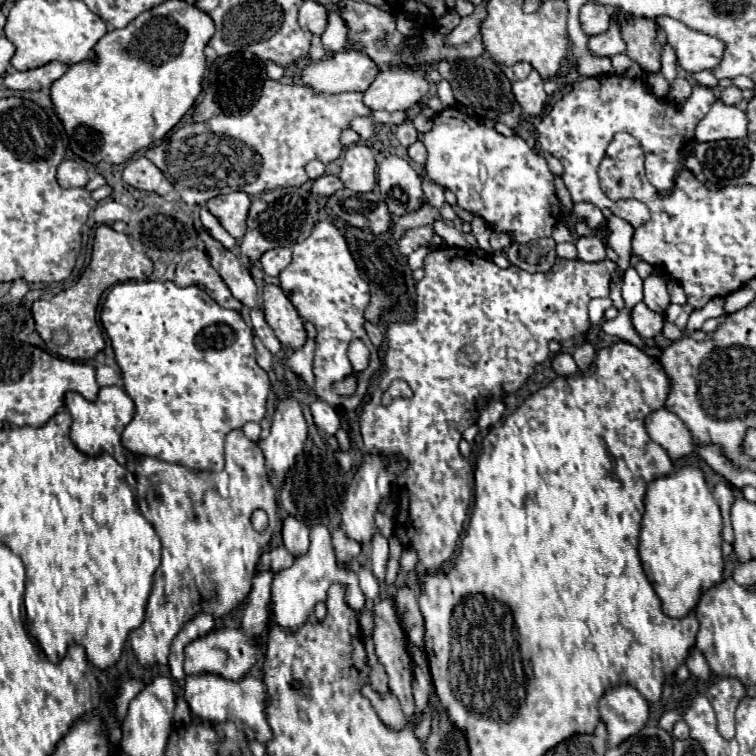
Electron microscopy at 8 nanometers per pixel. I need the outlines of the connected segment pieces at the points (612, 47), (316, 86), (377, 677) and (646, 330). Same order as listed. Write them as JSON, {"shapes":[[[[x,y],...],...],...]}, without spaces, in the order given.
{"shapes":[[[[614,10],[612,16],[610,16],[610,28],[602,34],[596,34],[596,36],[590,36],[588,40],[588,46],[590,50],[596,54],[596,56],[616,56],[616,54],[622,54],[626,50],[626,44],[622,40],[622,34],[620,34],[620,26],[616,24],[616,18],[618,16],[626,16],[626,20],[632,20],[630,14],[622,12],[622,10]]],[[[342,50],[332,54],[332,58],[306,64],[302,68],[302,82],[312,88],[314,94],[366,92],[378,70],[368,56]]],[[[364,640],[366,652],[368,652],[368,660],[372,664],[372,676],[370,676],[370,686],[378,692],[388,692],[388,674],[382,666],[382,662],[378,660],[376,652],[374,652],[374,642],[372,640]]],[[[638,302],[632,308],[632,324],[636,328],[636,332],[644,338],[644,340],[652,340],[658,334],[662,334],[664,328],[664,316],[650,310],[644,302]]]]}

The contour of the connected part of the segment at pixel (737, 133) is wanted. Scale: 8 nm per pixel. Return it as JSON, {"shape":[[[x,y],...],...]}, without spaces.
{"shape":[[[716,100],[708,110],[708,114],[698,122],[694,140],[712,142],[712,140],[746,138],[748,134],[746,126],[748,126],[746,114],[740,108],[728,106],[722,100]]]}

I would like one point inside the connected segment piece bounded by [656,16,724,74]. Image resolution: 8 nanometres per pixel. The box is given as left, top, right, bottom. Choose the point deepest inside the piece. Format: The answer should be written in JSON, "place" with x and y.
{"place":[695,51]}

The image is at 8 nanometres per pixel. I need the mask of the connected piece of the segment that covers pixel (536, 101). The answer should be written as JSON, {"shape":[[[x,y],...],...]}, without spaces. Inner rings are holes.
{"shape":[[[534,70],[528,78],[514,82],[512,92],[522,106],[524,114],[528,116],[540,116],[546,104],[546,92],[544,92],[544,80],[540,80],[540,74]]]}

